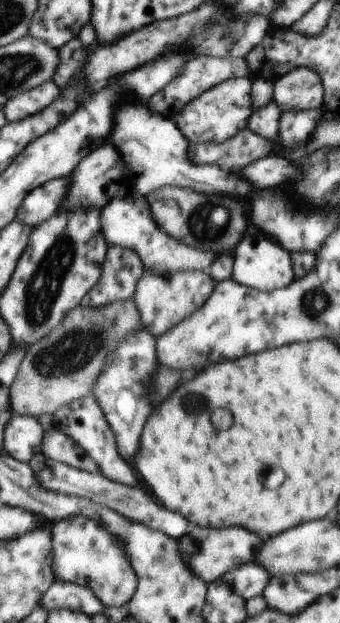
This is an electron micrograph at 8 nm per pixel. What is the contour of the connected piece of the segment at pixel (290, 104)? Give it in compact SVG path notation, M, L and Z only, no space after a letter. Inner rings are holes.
M305 67L290 70L274 81L274 100L281 111L321 108L323 89L320 76Z

